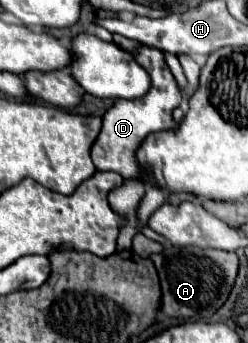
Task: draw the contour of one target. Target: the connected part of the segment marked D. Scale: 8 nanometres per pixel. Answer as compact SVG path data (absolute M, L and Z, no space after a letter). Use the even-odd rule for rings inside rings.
M141 45L139 51L135 53L135 59L143 63L143 67L149 69L151 75L151 91L143 99L117 99L115 105L103 115L103 125L99 131L99 137L95 139L91 147L91 159L99 171L115 171L123 175L125 179L137 179L139 175L139 165L135 161L135 151L141 145L141 141L153 133L153 131L165 131L175 127L175 121L171 117L171 111L181 103L181 91L177 87L175 77L171 75L163 53L155 47Z

